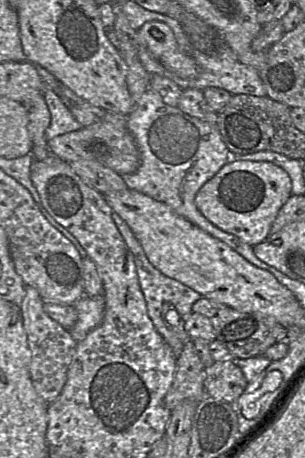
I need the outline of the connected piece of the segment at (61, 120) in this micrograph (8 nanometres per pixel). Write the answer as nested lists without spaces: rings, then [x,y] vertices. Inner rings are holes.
[[[44,89],[43,97],[51,116],[50,124],[46,129],[47,141],[84,128],[54,92]]]

